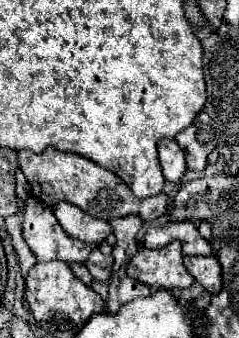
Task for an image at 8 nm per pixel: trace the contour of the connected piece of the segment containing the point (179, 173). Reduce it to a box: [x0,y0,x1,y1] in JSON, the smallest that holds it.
[157,138,187,184]

